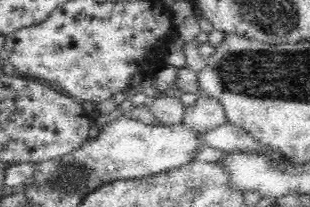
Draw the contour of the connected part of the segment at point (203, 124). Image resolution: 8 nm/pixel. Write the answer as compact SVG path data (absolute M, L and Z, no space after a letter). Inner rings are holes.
M208 95L199 96L198 100L188 106L184 123L192 129L204 129L210 132L228 122L228 113L218 98Z

